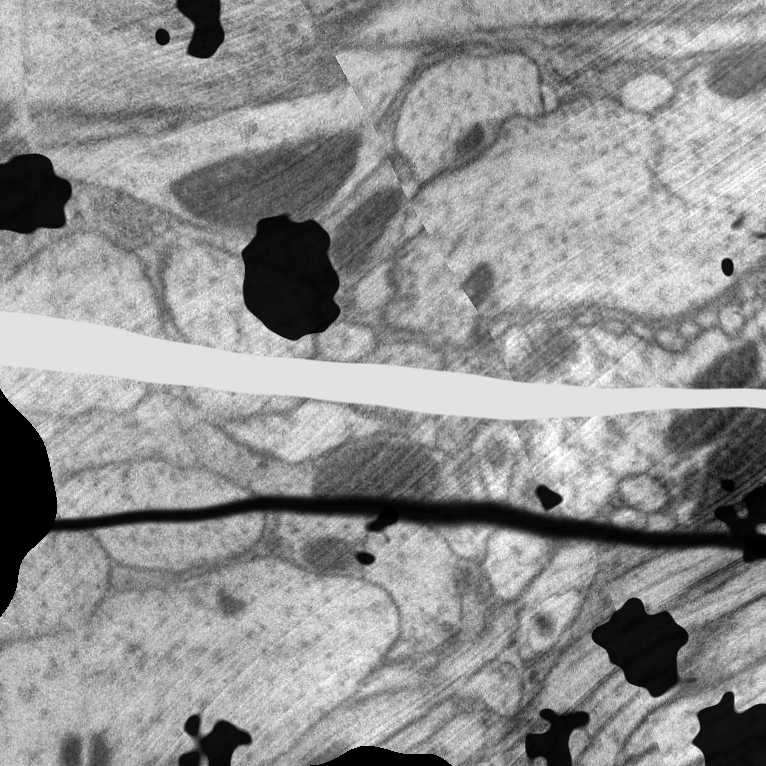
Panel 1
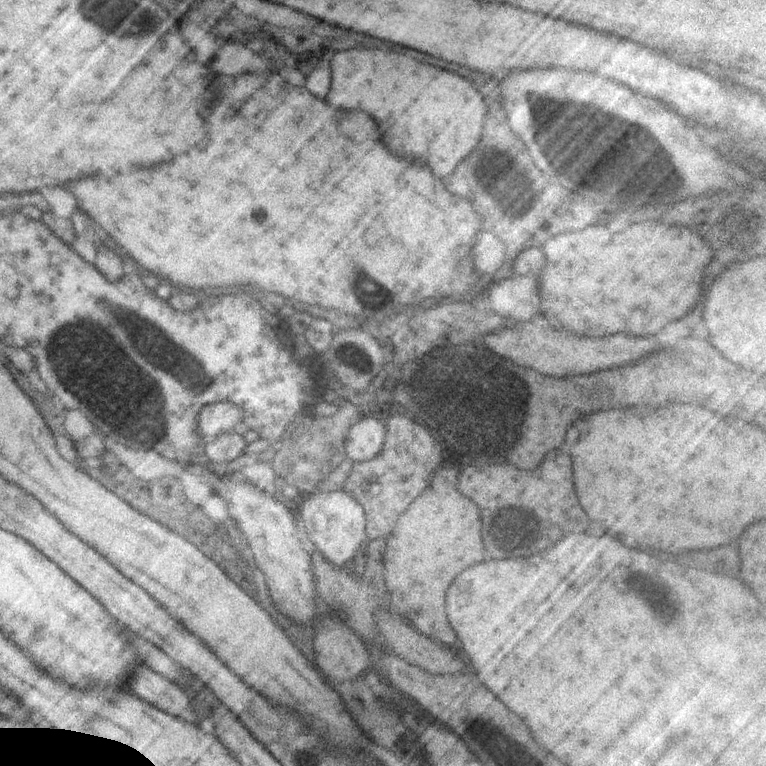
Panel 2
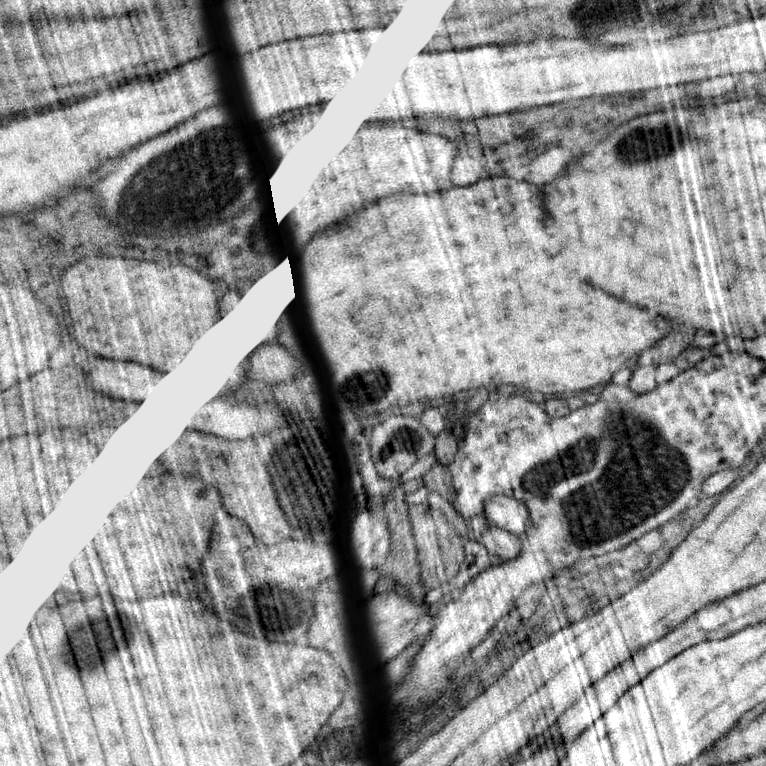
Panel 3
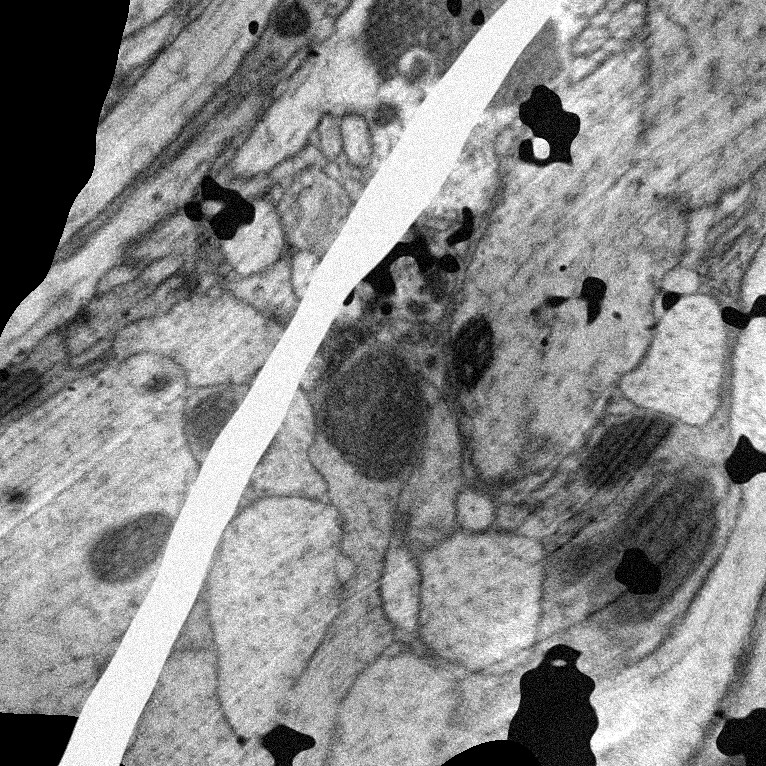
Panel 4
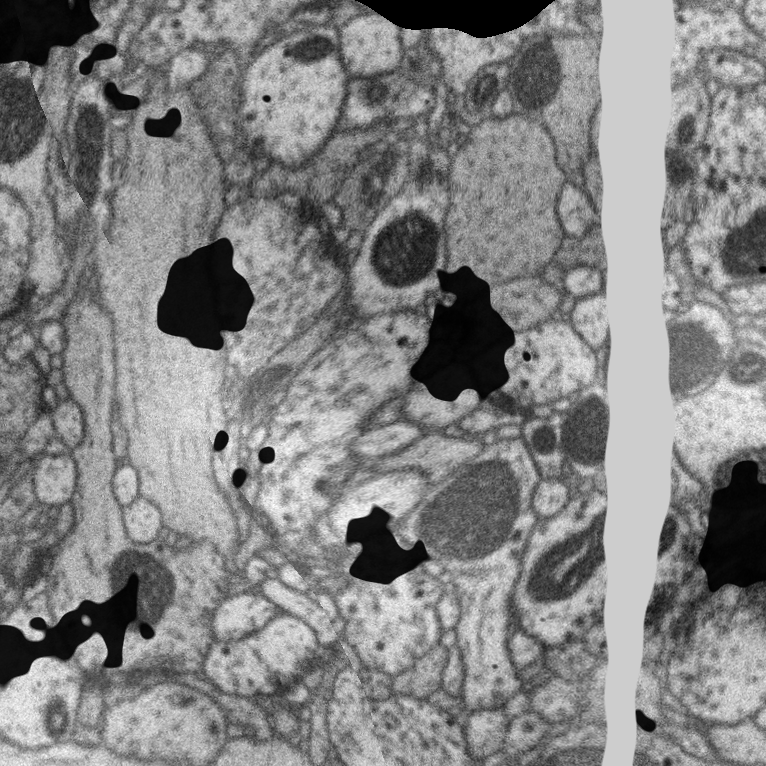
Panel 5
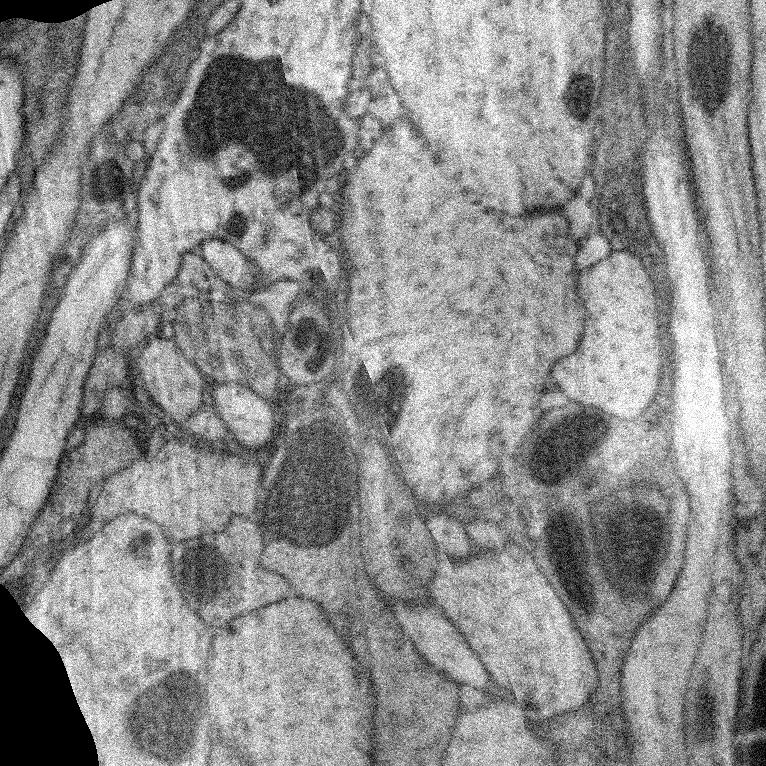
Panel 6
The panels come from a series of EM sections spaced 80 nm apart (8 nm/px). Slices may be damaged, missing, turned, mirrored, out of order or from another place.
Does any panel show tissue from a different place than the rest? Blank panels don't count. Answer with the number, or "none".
5

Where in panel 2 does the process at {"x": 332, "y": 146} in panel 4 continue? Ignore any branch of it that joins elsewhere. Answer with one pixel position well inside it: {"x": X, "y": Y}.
{"x": 224, "y": 447}

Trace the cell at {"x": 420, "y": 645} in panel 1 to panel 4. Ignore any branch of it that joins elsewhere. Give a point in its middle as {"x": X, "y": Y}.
{"x": 224, "y": 343}

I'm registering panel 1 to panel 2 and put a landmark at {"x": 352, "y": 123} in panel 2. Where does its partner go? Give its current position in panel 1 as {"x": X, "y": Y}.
{"x": 514, "y": 127}

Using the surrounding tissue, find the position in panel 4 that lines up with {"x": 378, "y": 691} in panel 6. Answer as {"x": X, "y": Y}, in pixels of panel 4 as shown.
{"x": 333, "y": 619}

